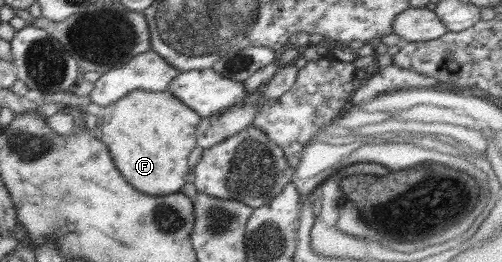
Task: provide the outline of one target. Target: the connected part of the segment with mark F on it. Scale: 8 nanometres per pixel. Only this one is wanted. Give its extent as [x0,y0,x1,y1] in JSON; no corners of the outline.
[100,90,201,194]

